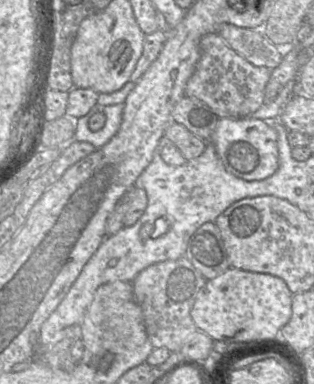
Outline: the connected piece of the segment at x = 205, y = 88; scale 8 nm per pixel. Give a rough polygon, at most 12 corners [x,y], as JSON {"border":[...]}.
{"border":[[218,33],[199,42],[184,94],[218,118],[243,118],[264,99],[271,70]]}

